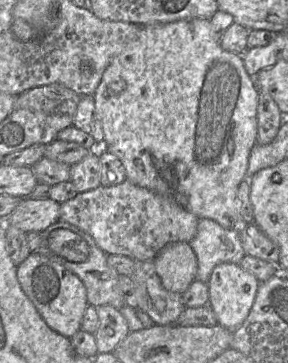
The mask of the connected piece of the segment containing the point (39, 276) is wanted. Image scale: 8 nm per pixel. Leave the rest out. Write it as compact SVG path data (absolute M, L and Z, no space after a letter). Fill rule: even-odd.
M31 252L17 266L17 278L24 293L52 330L71 339L82 329L81 323L89 303L86 287L77 275L56 261L38 252Z

